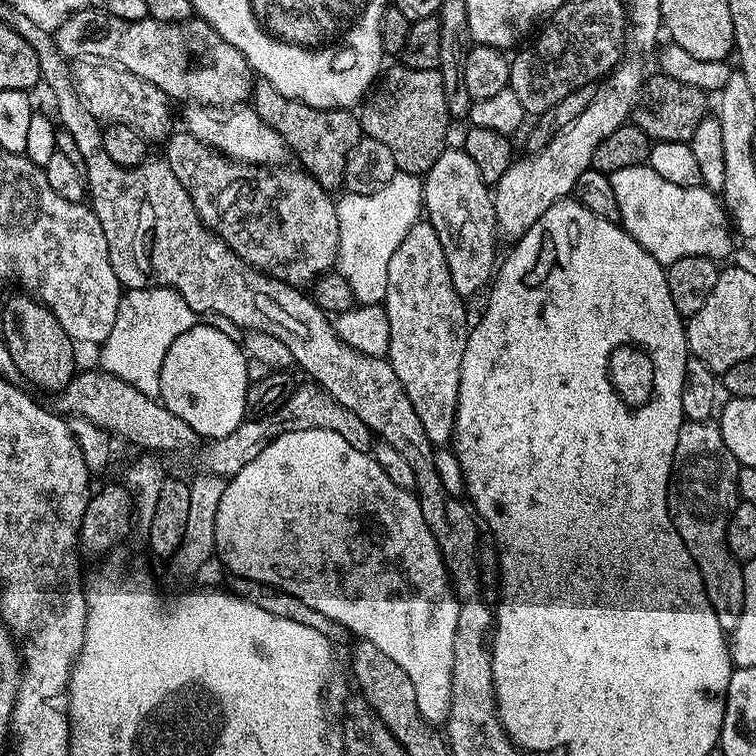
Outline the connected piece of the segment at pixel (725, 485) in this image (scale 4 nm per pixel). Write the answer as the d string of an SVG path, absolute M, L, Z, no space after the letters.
M688 420L680 428L672 480L668 484L668 512L686 550L698 566L706 598L710 598L718 626L722 626L725 634L732 633L738 626L744 605L744 574L724 540L728 518L738 503L737 475L735 458L724 451L719 423Z

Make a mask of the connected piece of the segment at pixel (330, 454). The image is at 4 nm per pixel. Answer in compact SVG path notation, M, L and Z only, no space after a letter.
M307 428L287 432L268 442L266 450L254 458L247 466L242 466L238 474L234 474L225 483L222 502L218 502L216 515L216 552L224 559L226 567L236 576L245 576L271 588L286 590L286 594L294 594L294 598L302 598L306 606L314 610L322 610L326 618L334 622L342 622L346 630L352 632L353 637L366 643L378 646L383 654L406 672L417 691L418 714L421 719L431 726L440 726L445 723L450 714L450 678L454 670L454 629L458 626L458 606L452 585L448 578L448 571L442 562L442 554L434 542L434 534L430 534L430 526L426 526L426 518L422 518L422 506L416 501L415 491L394 486L377 462L375 455L354 450L342 438L342 434L334 434L334 430L321 428Z

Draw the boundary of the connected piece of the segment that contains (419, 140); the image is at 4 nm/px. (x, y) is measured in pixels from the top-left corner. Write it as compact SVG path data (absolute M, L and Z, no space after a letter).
M395 66L379 77L378 83L369 91L366 99L359 105L358 119L360 131L369 140L382 142L387 146L390 154L394 154L394 162L401 173L423 177L424 173L434 166L434 162L440 157L446 147L444 139L448 136L448 99L444 90L444 80L437 69L414 70L403 66Z

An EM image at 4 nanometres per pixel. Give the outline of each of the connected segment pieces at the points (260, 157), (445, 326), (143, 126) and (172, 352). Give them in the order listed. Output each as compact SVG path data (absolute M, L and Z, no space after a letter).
M192 102L185 108L188 109L184 112L183 127L194 138L198 138L203 144L209 144L223 156L253 166L280 166L287 161L284 159L289 159L290 153L284 139L270 130L270 126L266 126L266 122L258 118L251 106L236 106L231 110L220 111L212 106Z
M417 222L410 226L410 234L402 238L402 246L398 246L398 250L394 250L394 258L390 258L386 294L382 301L384 313L390 322L386 358L394 374L398 374L398 382L402 382L402 390L406 390L406 398L410 398L410 406L414 406L414 414L418 414L422 427L426 429L426 438L430 438L433 446L447 445L456 431L462 354L466 354L470 331L470 319L464 304L465 301L450 282L446 256L442 254L442 242L438 242L434 226L427 222Z
M85 58L71 65L74 91L80 102L101 125L124 124L145 141L167 141L174 131L172 125L173 101L158 86L130 74L124 68L107 62L93 62Z
M197 322L167 348L159 371L159 401L204 440L220 440L243 424L248 411L250 361L243 347L224 331Z

